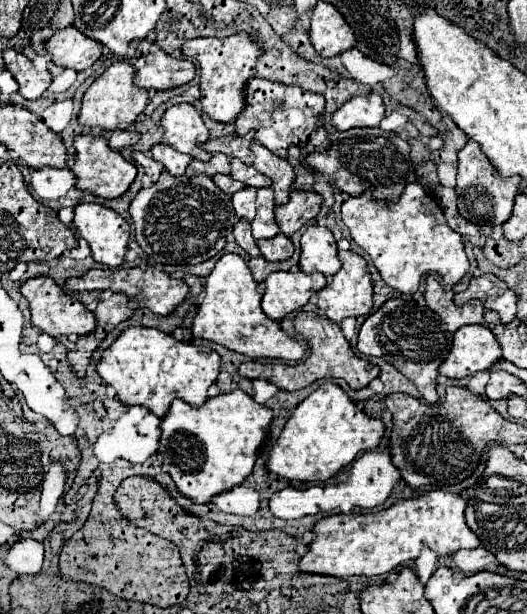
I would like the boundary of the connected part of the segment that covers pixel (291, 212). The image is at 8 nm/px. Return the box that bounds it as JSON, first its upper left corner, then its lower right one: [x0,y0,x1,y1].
[275,190,321,236]

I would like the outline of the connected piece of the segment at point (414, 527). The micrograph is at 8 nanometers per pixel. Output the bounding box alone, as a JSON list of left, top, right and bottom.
[299,490,479,578]

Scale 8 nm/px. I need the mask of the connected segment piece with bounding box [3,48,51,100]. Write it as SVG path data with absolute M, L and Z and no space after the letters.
M5 48L3 52L3 60L5 60L5 66L7 70L15 76L17 84L19 84L19 94L27 100L37 100L41 98L41 94L47 90L47 86L51 84L51 74L49 70L43 70L39 72L33 62L15 52L13 48Z

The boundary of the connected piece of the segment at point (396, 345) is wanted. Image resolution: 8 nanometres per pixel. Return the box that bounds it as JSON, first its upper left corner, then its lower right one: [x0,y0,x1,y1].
[357,298,453,404]

